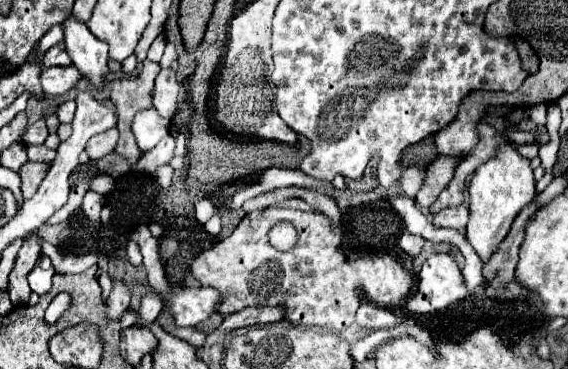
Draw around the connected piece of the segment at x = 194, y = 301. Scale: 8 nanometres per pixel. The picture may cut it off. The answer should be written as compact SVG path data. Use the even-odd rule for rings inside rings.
M172 287L170 313L178 327L196 327L216 313L220 295L208 287Z

